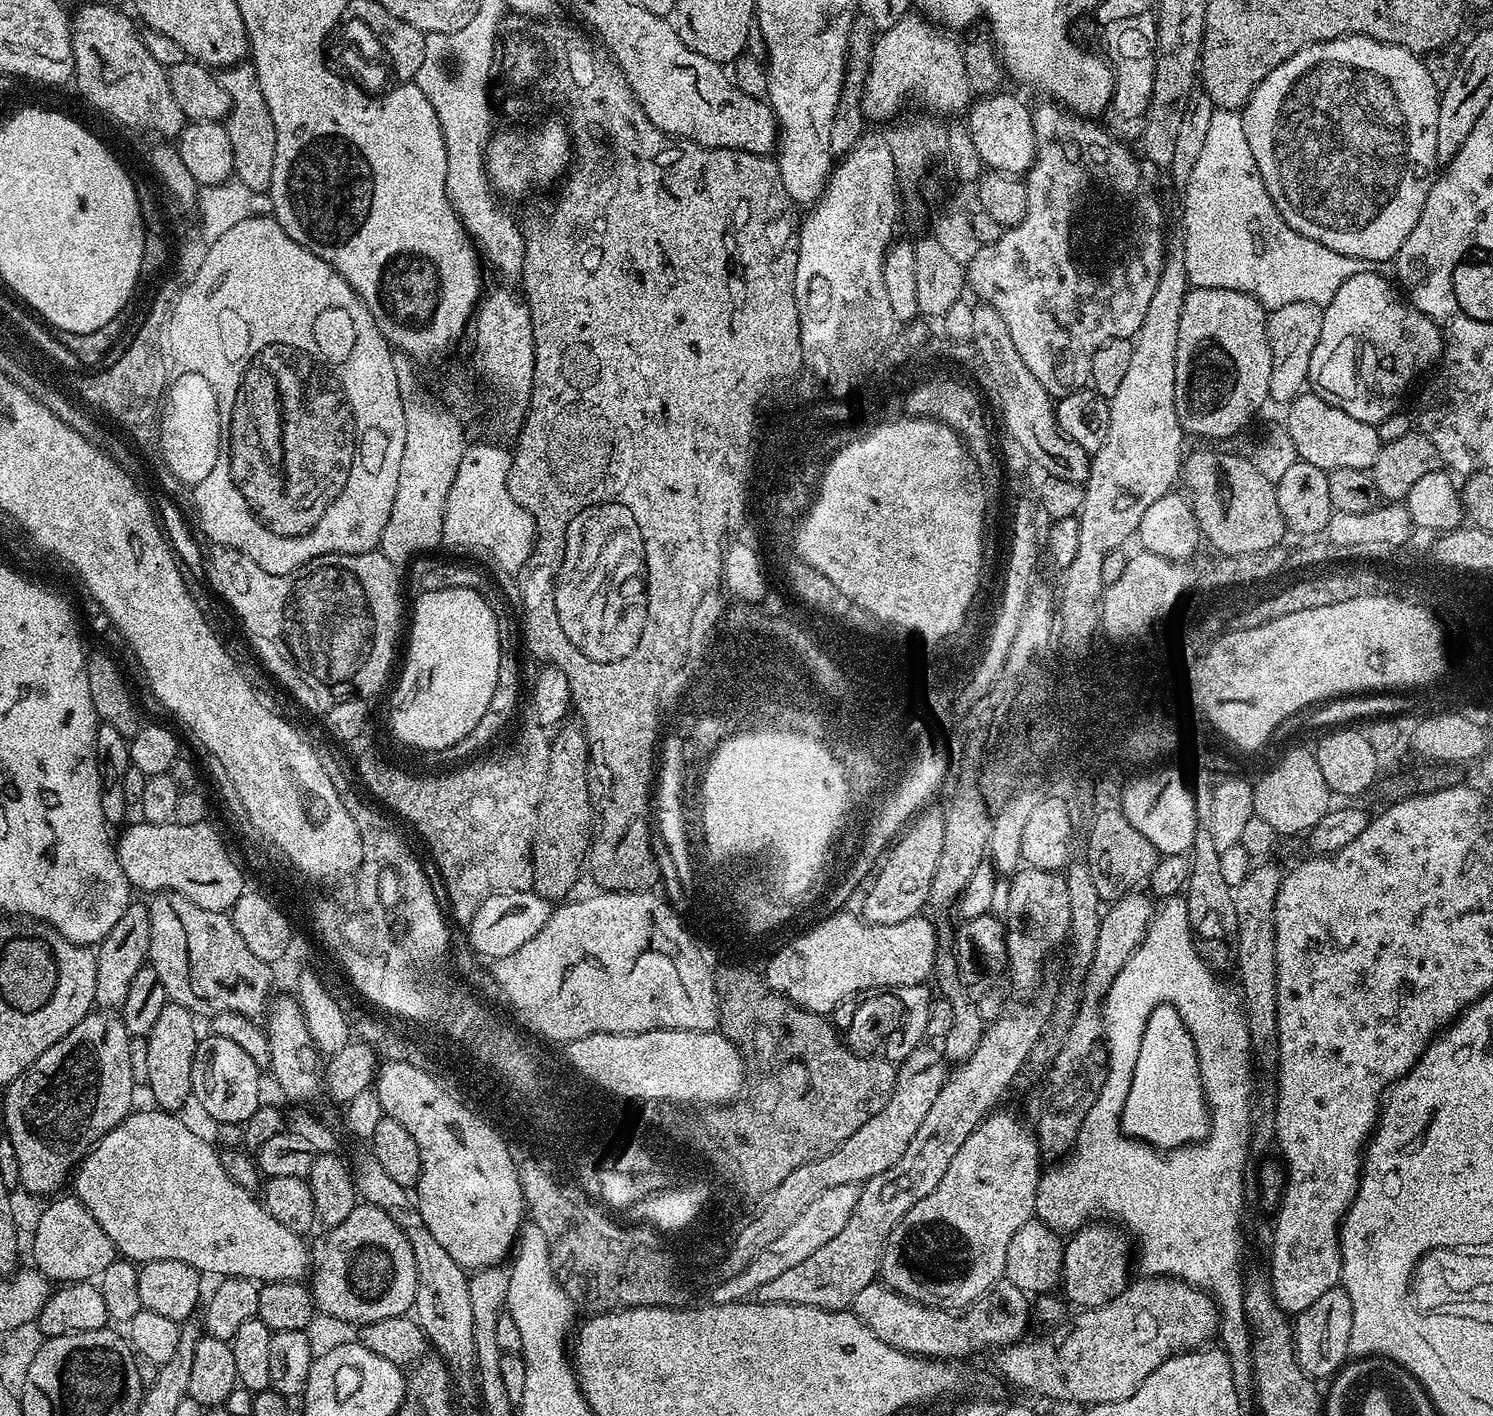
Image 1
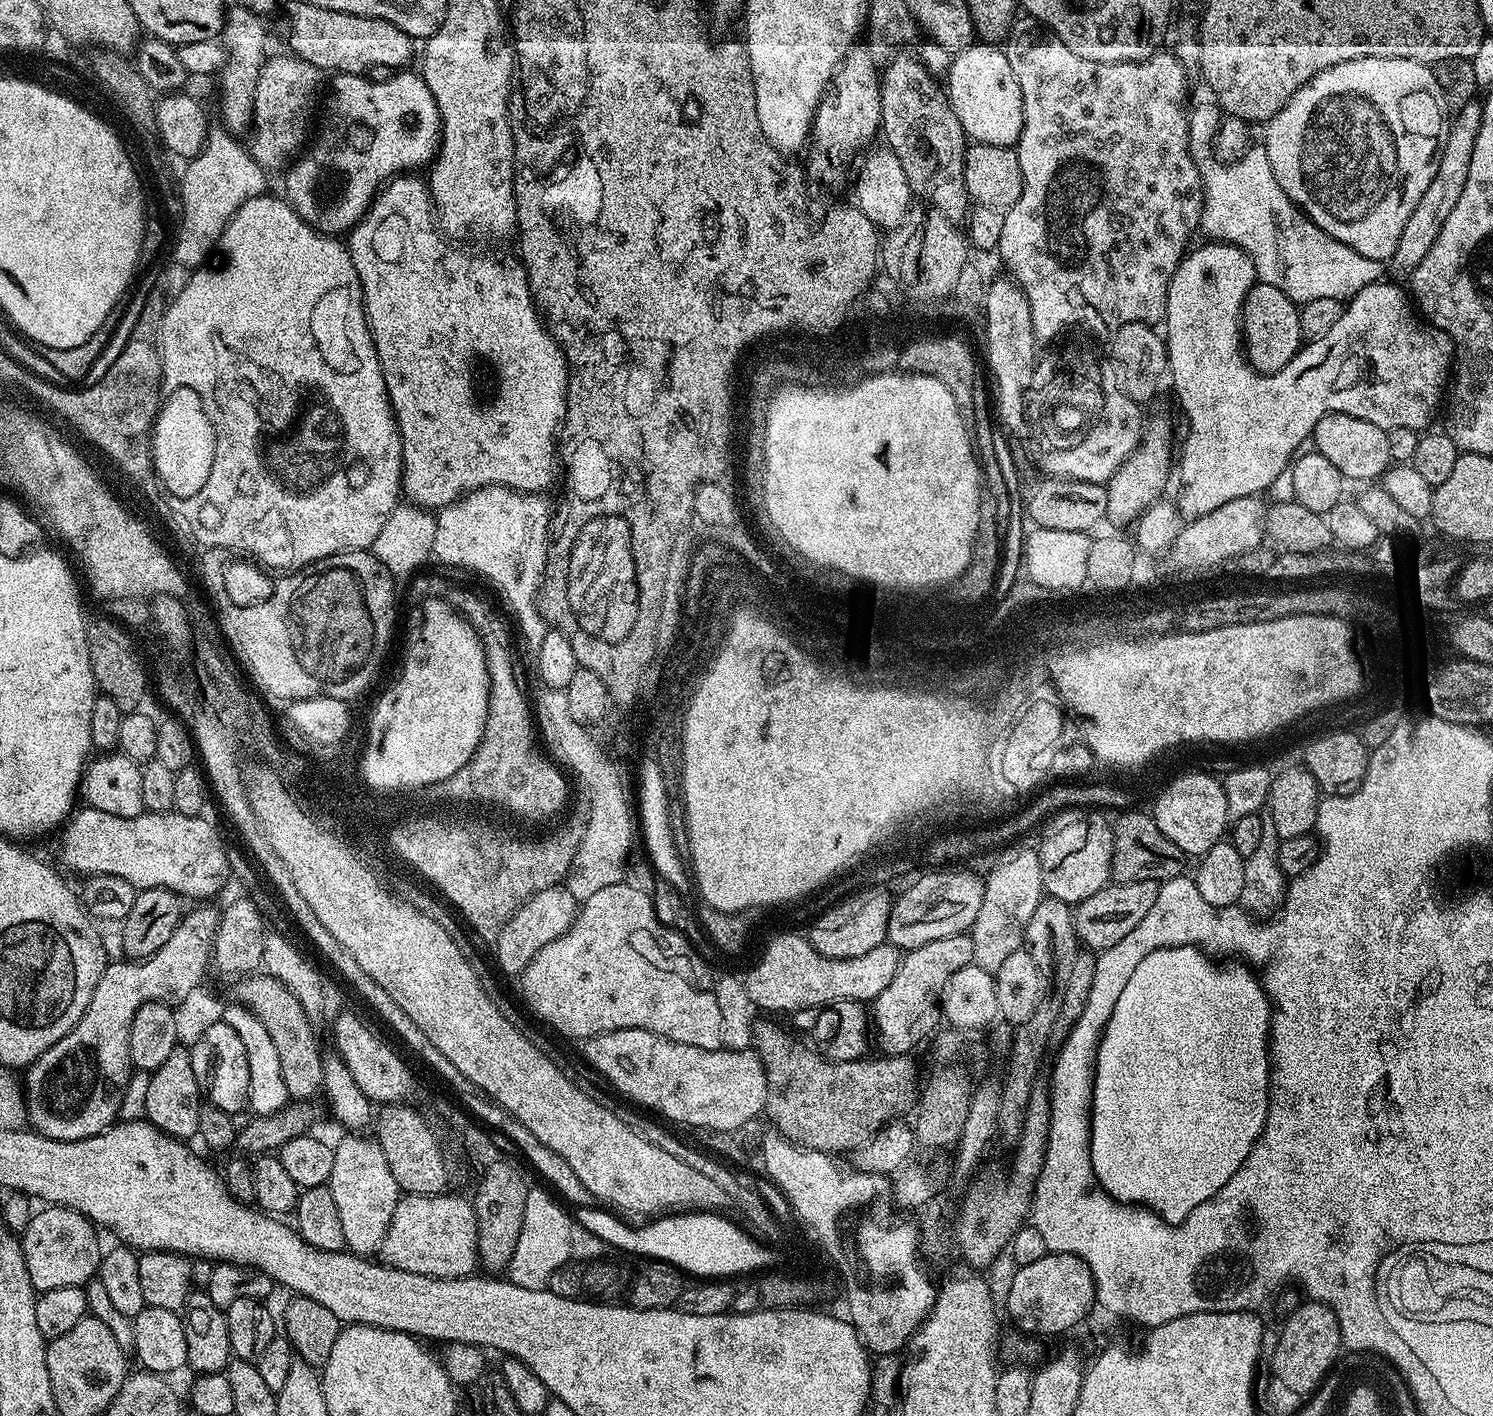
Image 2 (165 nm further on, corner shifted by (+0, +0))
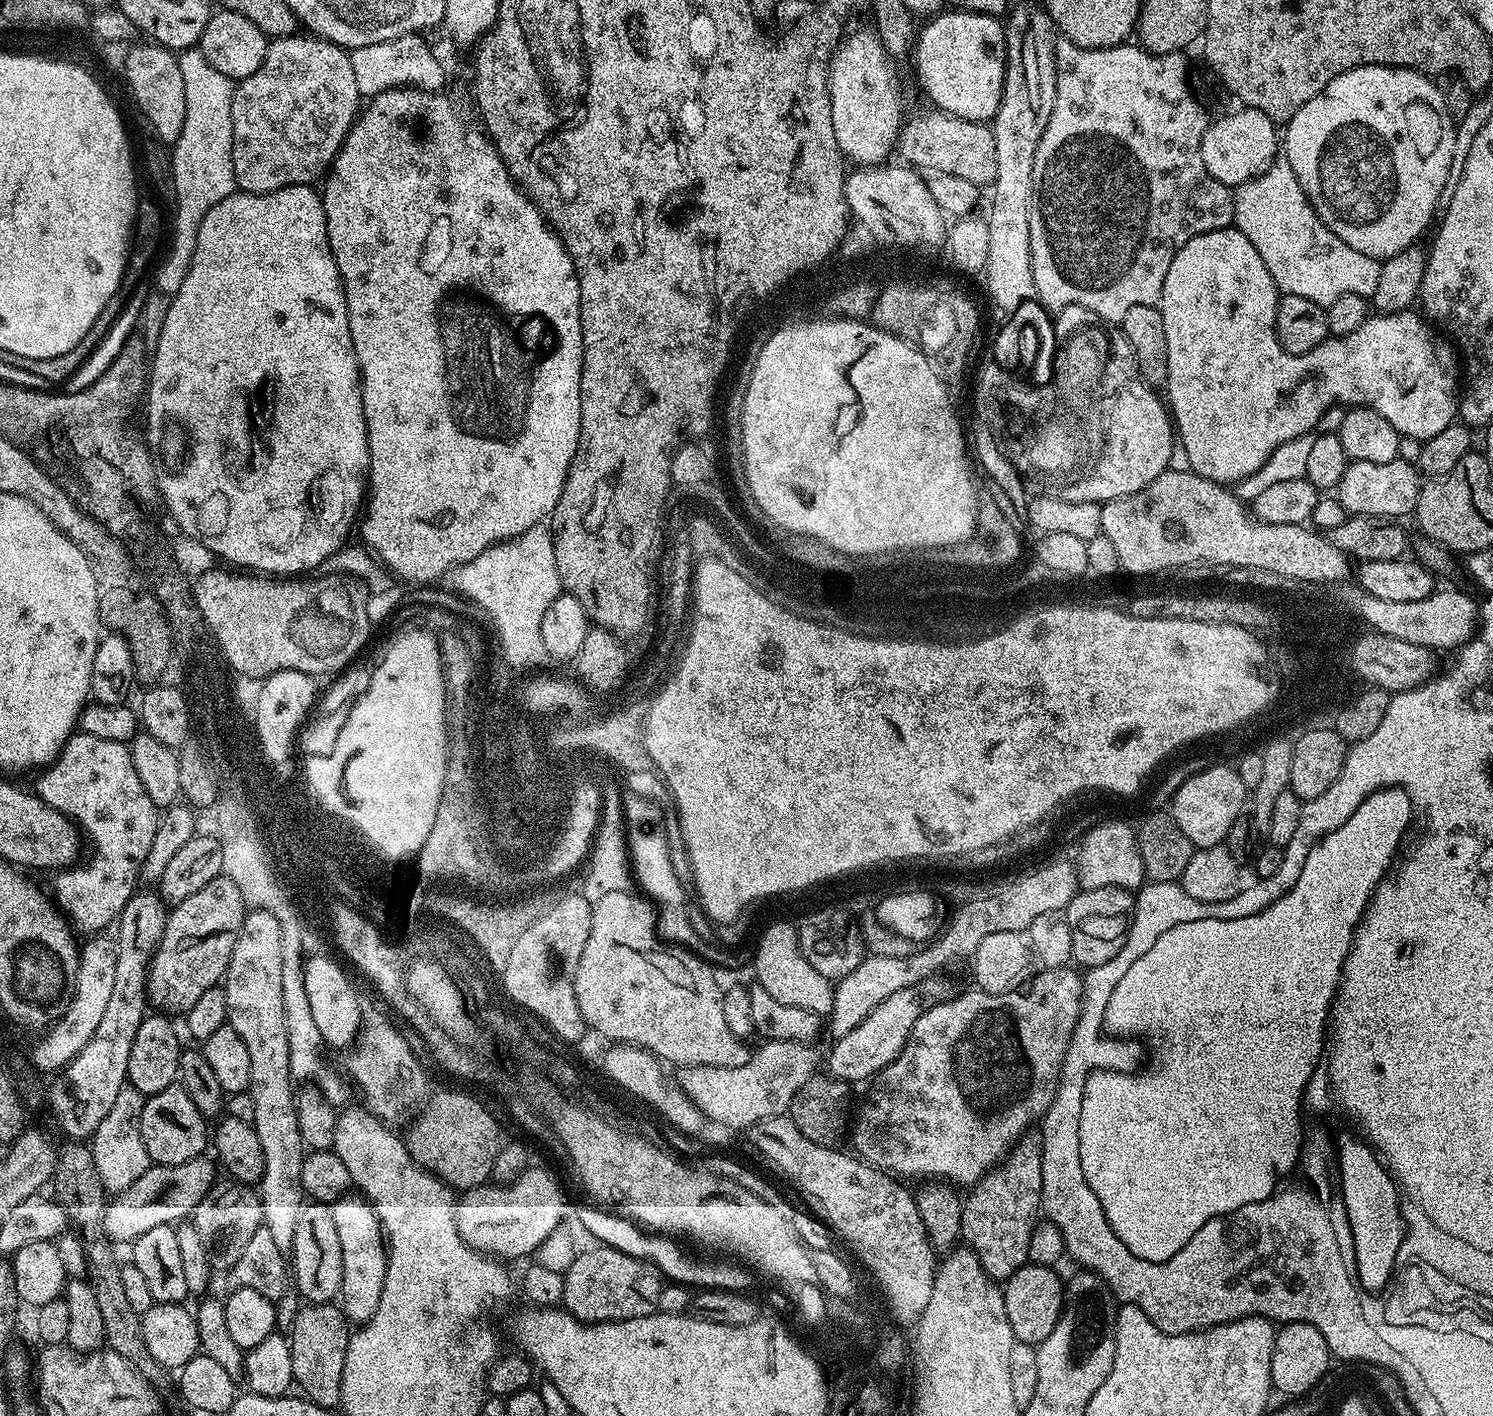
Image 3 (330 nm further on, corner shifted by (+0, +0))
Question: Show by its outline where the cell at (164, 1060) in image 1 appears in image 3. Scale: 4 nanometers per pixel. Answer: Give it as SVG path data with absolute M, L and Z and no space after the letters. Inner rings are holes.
M179 1083L147 1097L141 1112L141 1134L151 1163L181 1164L190 1162L195 1156L205 1155L210 1144L210 1128L204 1124L207 1124L206 1117L194 1102L190 1102L190 1096Z

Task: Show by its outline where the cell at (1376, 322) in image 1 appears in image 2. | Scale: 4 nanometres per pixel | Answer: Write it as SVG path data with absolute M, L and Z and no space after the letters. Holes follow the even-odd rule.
M1204 242L1201 248L1193 247L1181 260L1180 265L1174 270L1174 278L1170 278L1168 287L1168 301L1166 314L1162 321L1163 331L1166 333L1166 347L1168 349L1167 375L1172 376L1172 388L1180 399L1180 408L1188 419L1188 433L1184 436L1184 449L1178 452L1178 468L1180 464L1180 497L1175 497L1174 503L1185 521L1196 520L1202 514L1210 514L1210 510L1218 510L1225 502L1234 498L1242 498L1249 494L1267 493L1270 482L1282 474L1282 470L1290 467L1294 457L1301 451L1300 436L1311 437L1314 426L1324 416L1331 412L1350 414L1350 418L1362 418L1362 422L1374 422L1374 426L1385 430L1401 428L1420 432L1427 429L1436 412L1436 407L1441 407L1446 396L1446 385L1450 380L1450 373L1454 368L1454 349L1452 339L1440 328L1433 328L1418 315L1417 309L1410 303L1410 296L1396 284L1377 282L1358 290L1358 294L1347 301L1338 322L1332 329L1316 339L1309 339L1297 352L1296 357L1282 370L1277 372L1258 372L1246 359L1244 342L1242 339L1242 317L1244 314L1244 300L1250 294L1252 285L1257 283L1254 262L1246 255L1244 249L1223 242Z

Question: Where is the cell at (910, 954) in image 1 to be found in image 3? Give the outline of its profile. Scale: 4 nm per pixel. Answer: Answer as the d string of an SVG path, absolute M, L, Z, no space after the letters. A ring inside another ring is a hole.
M777 924L772 931L768 930L760 946L759 968L762 990L766 990L770 998L782 1002L782 1006L798 1006L798 1010L810 1010L821 1018L831 1013L833 981L822 978L822 974L806 962L800 952L800 933L796 924L790 928Z

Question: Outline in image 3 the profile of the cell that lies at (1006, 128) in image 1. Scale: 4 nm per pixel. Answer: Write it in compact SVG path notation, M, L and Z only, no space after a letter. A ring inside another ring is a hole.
M963 10L941 11L927 21L925 28L919 29L918 35L914 41L914 57L916 56L916 80L924 87L924 92L933 100L935 107L939 111L946 112L950 116L966 118L970 122L979 124L988 124L998 114L998 106L1002 102L1002 90L1004 89L1004 59L1006 50L1004 49L1004 30L1005 25L995 16L988 16L985 12L965 12Z

